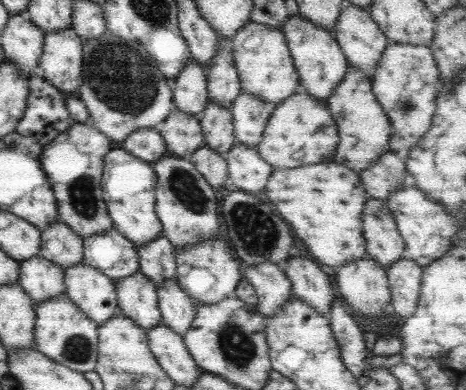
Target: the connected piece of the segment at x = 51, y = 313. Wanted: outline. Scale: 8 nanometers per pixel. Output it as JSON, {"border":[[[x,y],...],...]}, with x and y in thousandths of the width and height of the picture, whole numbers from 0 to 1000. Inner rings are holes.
{"border":[[[131,751],[112,767],[75,779],[75,895],[129,936],[178,959],[197,951],[212,903],[212,833],[202,828],[146,759]]]}

